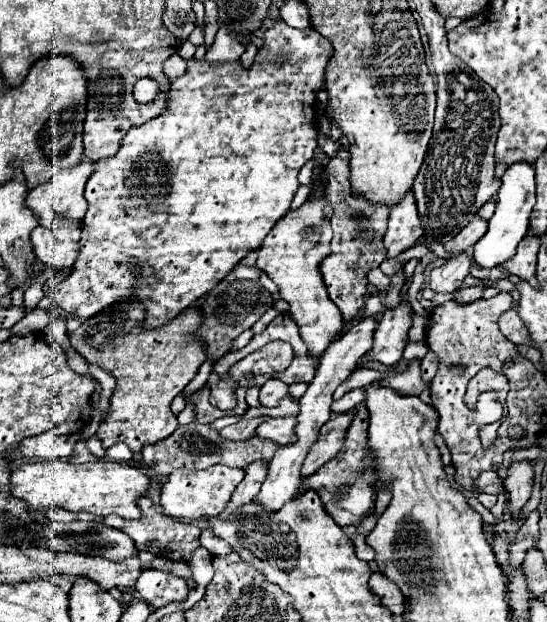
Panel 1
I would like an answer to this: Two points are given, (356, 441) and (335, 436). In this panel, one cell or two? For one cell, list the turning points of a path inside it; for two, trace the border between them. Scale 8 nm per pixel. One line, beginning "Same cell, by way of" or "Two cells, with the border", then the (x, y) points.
Two cells, with the border (304, 478), (320, 471), (321, 467), (324, 467), (339, 454), (339, 451), (344, 447), (347, 431), (355, 418), (354, 410)

